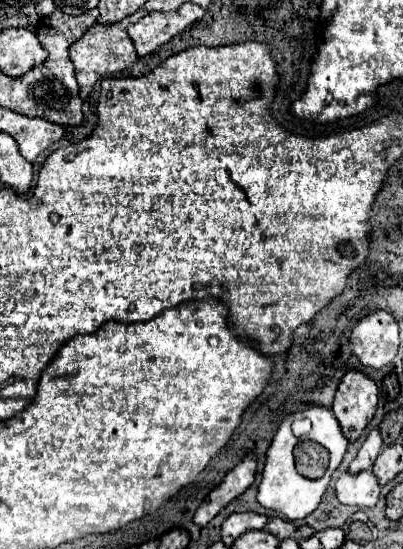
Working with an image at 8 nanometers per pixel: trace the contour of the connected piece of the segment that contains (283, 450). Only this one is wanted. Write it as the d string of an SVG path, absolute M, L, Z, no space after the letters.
M295 414L289 416L287 420L281 422L269 450L267 450L267 460L265 460L265 468L263 468L263 482L259 484L259 494L257 494L257 500L261 506L265 508L271 508L275 512L281 512L285 514L283 518L287 520L303 520L305 516L309 516L321 502L327 486L329 486L329 480L331 480L331 474L335 468L327 468L327 472L317 478L317 480L311 480L311 478L305 478L297 472L295 468L295 460L293 460L293 448L295 448L295 442L297 438L293 436L291 432L291 424L295 420Z

